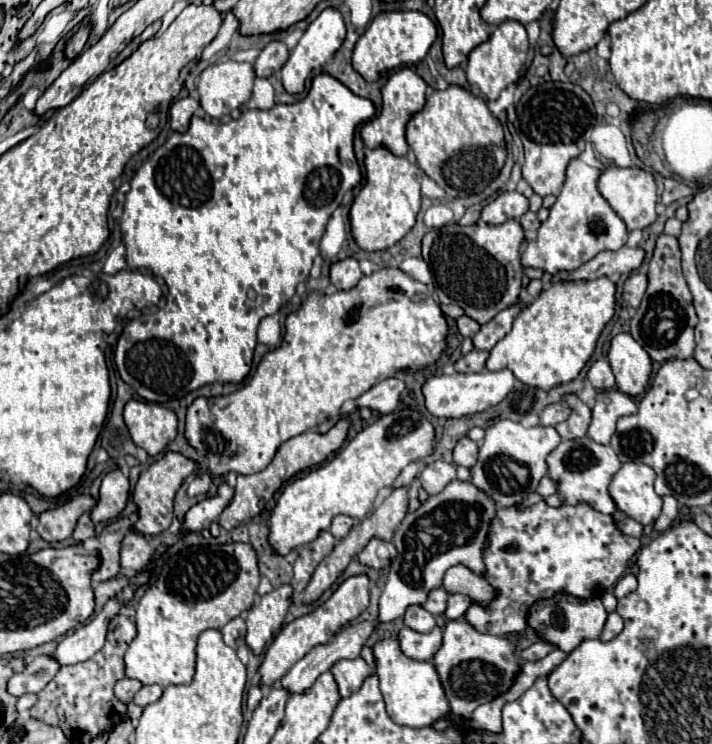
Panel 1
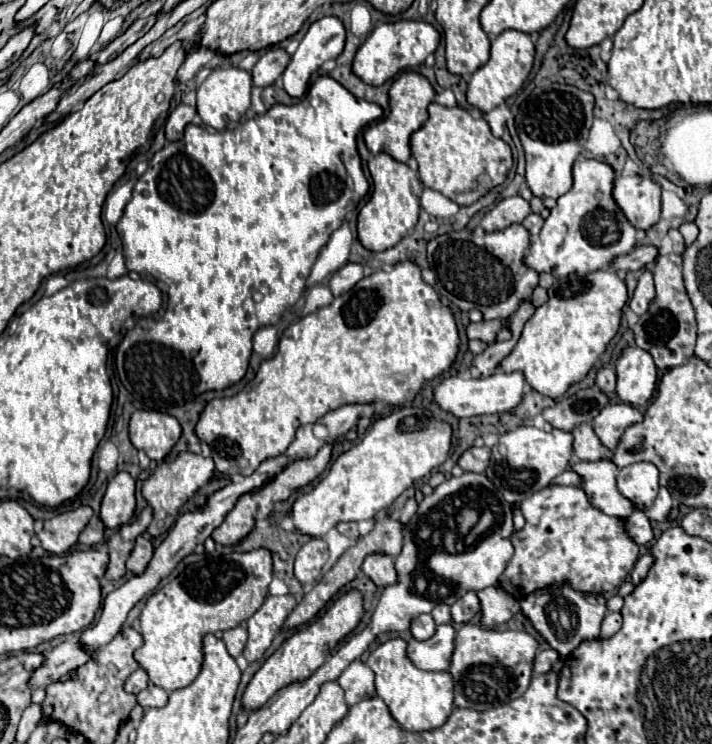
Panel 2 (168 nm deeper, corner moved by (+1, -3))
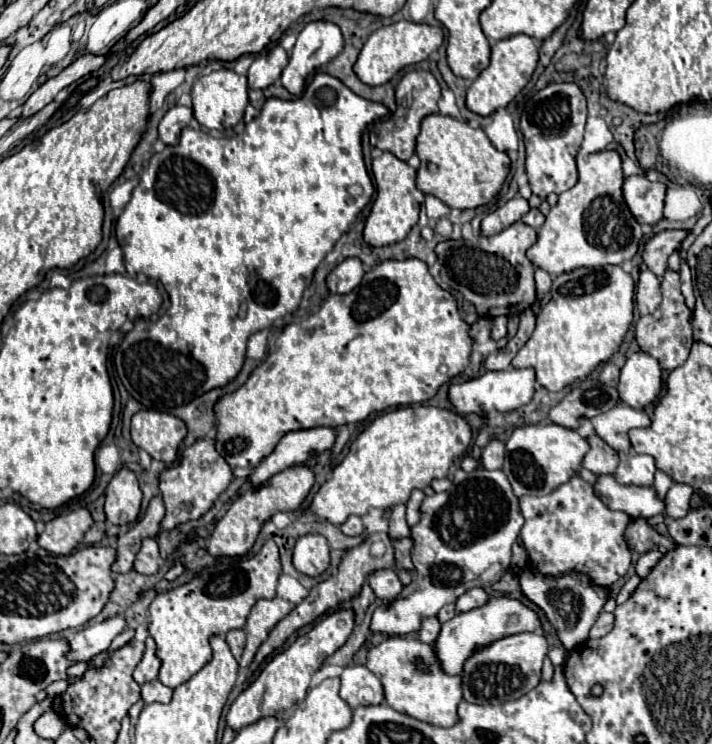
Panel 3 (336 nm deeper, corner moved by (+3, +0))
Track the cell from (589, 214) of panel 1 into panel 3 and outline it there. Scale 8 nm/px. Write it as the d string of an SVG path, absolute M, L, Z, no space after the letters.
M579 153L577 169L577 185L559 195L557 205L551 207L543 227L539 229L537 243L527 251L531 263L551 275L571 273L579 267L599 267L609 263L621 265L623 261L633 259L643 239L641 225L631 215L623 199L623 169L619 153Z

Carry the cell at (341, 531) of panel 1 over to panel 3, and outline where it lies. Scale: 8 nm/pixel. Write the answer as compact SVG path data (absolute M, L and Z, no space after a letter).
M351 515L351 517L341 525L341 531L343 531L345 535L349 535L349 537L361 535L361 533L363 533L363 521L361 521L361 517Z

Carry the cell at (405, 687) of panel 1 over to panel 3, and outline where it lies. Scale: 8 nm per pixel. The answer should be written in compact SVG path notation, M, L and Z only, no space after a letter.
M389 637L369 649L367 669L379 677L385 689L385 701L395 711L439 727L453 727L459 721L457 705L463 699L461 677L451 677L441 669L433 645L421 643L419 639Z

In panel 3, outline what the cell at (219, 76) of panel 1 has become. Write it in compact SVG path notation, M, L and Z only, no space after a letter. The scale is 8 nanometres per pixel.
M231 69L211 71L209 75L201 75L195 81L191 97L193 97L193 115L203 127L217 129L217 131L235 127L243 119L245 107L249 103L249 99L247 99L247 77L239 75Z

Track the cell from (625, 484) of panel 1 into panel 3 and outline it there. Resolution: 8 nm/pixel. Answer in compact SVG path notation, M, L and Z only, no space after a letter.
M629 455L621 459L615 479L623 485L653 485L655 461L651 455Z

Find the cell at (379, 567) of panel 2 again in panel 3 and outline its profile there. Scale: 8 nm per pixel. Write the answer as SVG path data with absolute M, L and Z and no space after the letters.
M381 569L381 571L377 571L377 573L371 573L371 575L367 577L367 583L371 585L373 593L375 593L381 601L385 601L385 603L395 601L395 599L399 597L401 589L403 589L403 585L401 585L395 569Z

